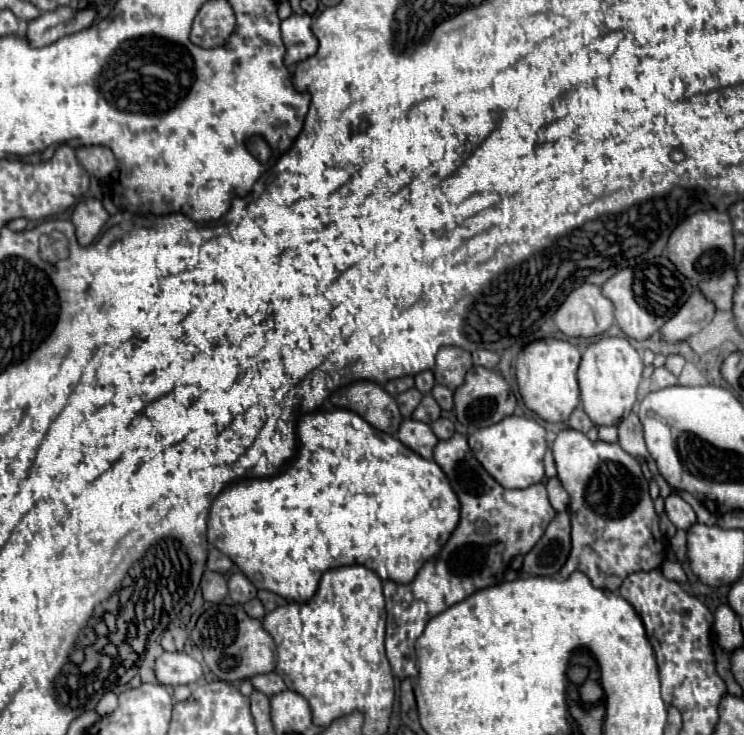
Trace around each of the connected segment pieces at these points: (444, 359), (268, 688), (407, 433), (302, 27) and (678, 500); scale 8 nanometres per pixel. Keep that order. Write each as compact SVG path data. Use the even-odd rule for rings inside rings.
M444 347L436 355L436 367L432 371L434 371L436 383L454 391L464 383L464 377L472 367L474 365L468 351L458 347Z
M274 671L272 673L266 673L266 675L252 677L252 685L254 685L256 691L260 691L260 693L264 693L268 697L272 697L276 693L282 693L286 689L282 677L278 673L274 673Z
M406 419L400 429L398 429L398 439L408 447L412 449L414 453L422 455L424 459L432 459L432 451L438 443L436 435L432 433L430 425L422 423L422 421L416 421L416 419Z
M290 15L288 19L282 21L282 41L286 45L286 55L284 55L284 65L292 69L298 61L310 57L318 49L318 41L312 35L310 29L312 17L310 15Z
M668 495L666 501L666 515L668 519L678 527L678 529L688 529L690 525L696 523L696 515L694 515L694 509L690 507L690 503L686 503L682 497L678 495Z

